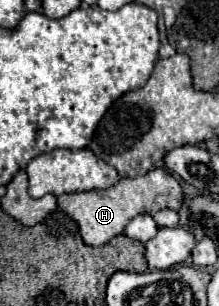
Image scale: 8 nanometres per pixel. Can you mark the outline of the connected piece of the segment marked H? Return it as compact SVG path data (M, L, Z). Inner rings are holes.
M162 168L150 170L146 176L122 178L116 186L92 192L72 192L58 196L58 208L78 222L80 236L88 246L102 246L122 234L136 214L156 214L158 210L178 210L182 204L182 188L178 180Z

